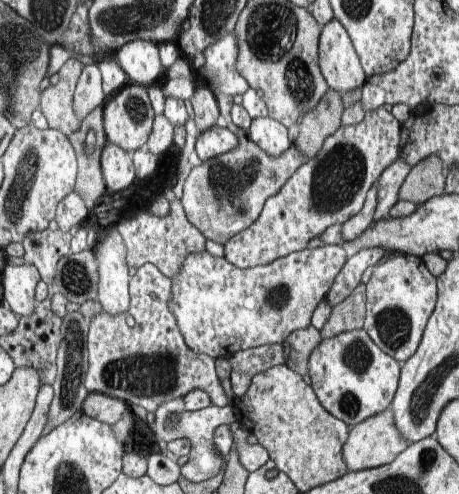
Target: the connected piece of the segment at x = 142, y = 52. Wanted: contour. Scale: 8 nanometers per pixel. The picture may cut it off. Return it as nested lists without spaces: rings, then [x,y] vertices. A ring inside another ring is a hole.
[[[151,41],[128,43],[116,52],[116,62],[129,77],[130,84],[142,87],[153,86],[165,73],[158,46]]]

